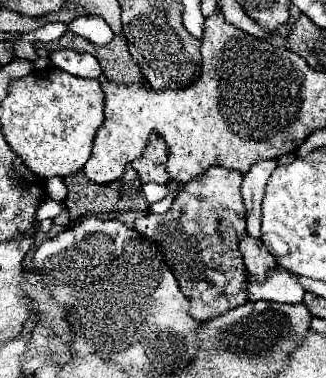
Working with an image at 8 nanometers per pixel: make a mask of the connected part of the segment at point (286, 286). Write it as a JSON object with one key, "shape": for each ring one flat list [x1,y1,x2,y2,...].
{"shape":[[275,268,267,274,267,280,257,282,253,278,247,280,249,300,271,300,283,304,299,304,303,302,305,290,295,280,295,276,283,268]]}

